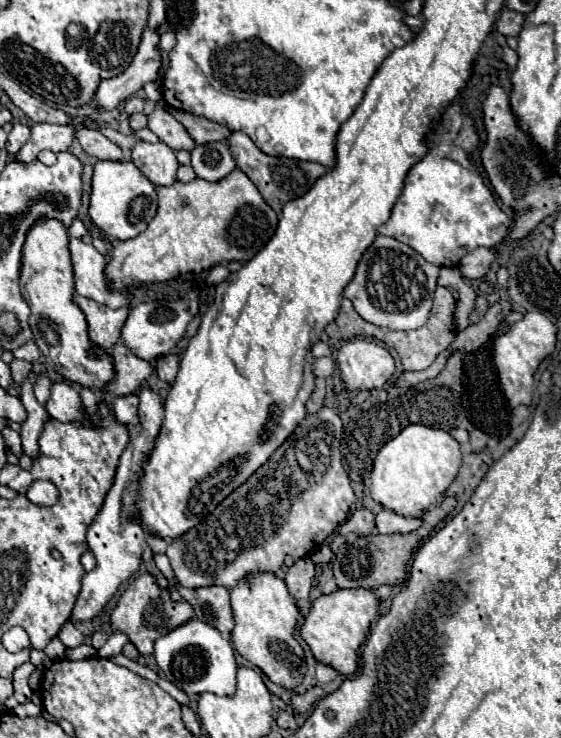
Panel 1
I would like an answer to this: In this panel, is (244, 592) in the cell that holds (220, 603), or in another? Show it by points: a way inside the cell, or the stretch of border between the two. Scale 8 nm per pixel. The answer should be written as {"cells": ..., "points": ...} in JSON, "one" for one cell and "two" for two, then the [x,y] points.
{"cells":"two","points":[[229,589],[231,609],[233,619],[235,622],[235,626],[234,629],[231,631],[230,638]]}

